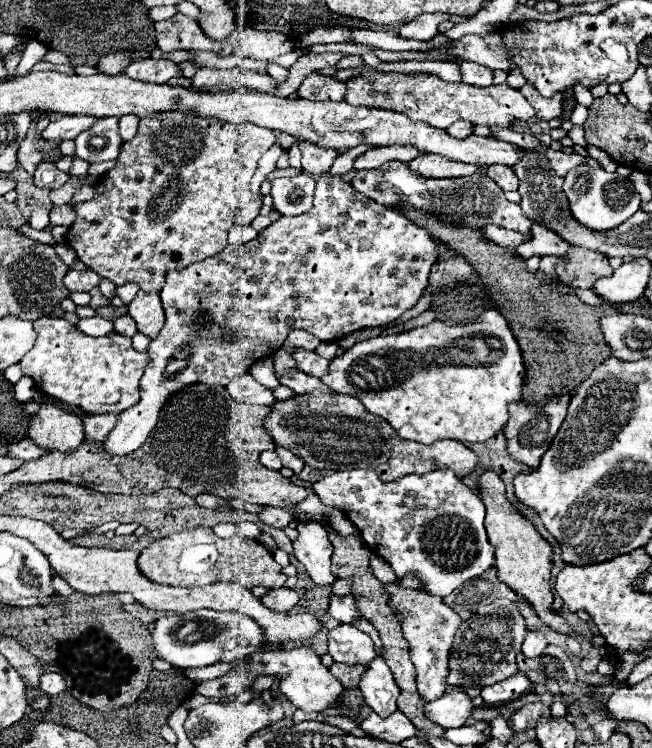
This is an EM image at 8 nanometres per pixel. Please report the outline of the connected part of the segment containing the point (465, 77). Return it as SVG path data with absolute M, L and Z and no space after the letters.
M462 62L460 74L462 74L462 82L472 86L490 86L494 78L490 68L482 68L482 64L474 64L474 62Z

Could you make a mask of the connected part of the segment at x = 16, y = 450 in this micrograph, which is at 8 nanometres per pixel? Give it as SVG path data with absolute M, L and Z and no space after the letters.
M24 438L20 442L8 444L8 456L20 458L20 460L30 460L30 458L40 458L46 450L38 448L30 438Z

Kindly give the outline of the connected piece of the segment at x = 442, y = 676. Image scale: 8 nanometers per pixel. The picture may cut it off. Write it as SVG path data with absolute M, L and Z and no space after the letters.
M396 582L386 584L386 590L390 594L390 606L392 610L402 618L402 630L404 638L410 646L410 658L416 666L416 686L418 694L424 702L438 700L446 692L446 674L448 674L448 656L450 646L454 640L454 634L462 622L462 618L450 610L440 596L430 596L428 592L420 590L406 590L400 588Z

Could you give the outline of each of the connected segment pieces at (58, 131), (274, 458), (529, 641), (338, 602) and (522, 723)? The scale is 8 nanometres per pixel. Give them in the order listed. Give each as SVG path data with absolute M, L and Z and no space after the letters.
M62 116L48 124L48 128L42 132L42 138L50 140L50 142L74 140L80 132L90 128L94 122L96 122L96 118L92 118L92 116Z
M272 450L272 452L262 452L260 454L260 462L270 468L270 470L280 470L282 468L282 460L278 458L278 454Z
M528 632L522 642L522 654L526 658L536 658L542 654L542 650L548 646L548 640L542 632Z
M334 592L330 594L328 614L340 624L354 624L356 620L362 618L362 614L358 612L354 596L350 596L350 594L348 596L336 596Z
M530 702L512 714L508 726L512 732L526 732L530 728L536 728L536 722L540 718L550 718L550 708L542 702Z

